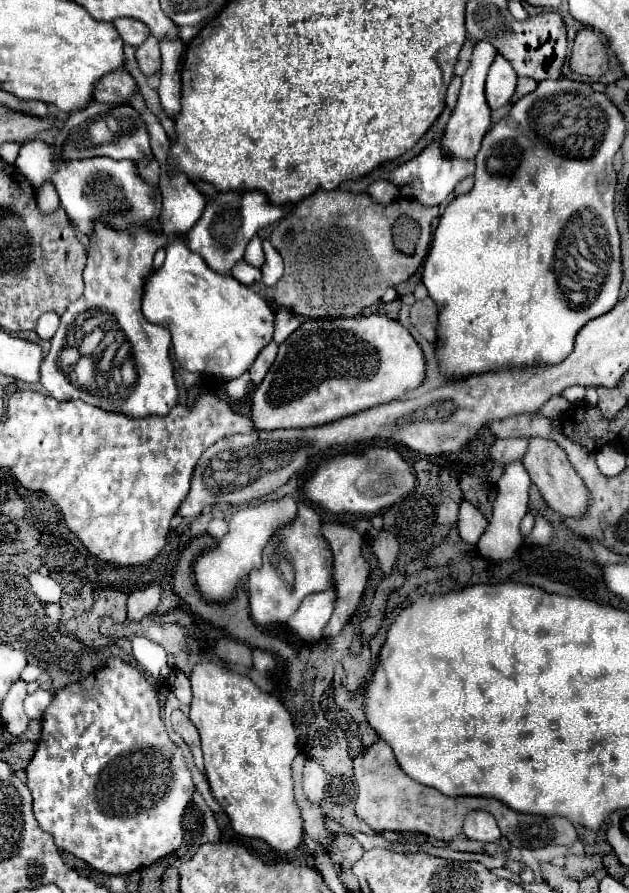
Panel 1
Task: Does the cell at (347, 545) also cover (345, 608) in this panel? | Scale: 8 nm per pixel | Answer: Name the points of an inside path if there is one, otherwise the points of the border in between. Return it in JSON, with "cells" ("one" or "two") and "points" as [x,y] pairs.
{"cells":"one","points":[[353,579]]}

